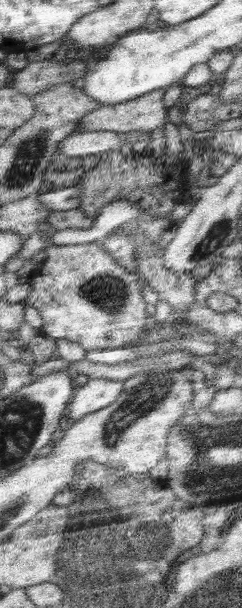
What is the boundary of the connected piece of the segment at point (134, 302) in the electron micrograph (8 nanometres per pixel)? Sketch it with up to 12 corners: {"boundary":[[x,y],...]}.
{"boundary":[[97,241],[43,248],[24,304],[84,351],[143,334],[143,281]]}

